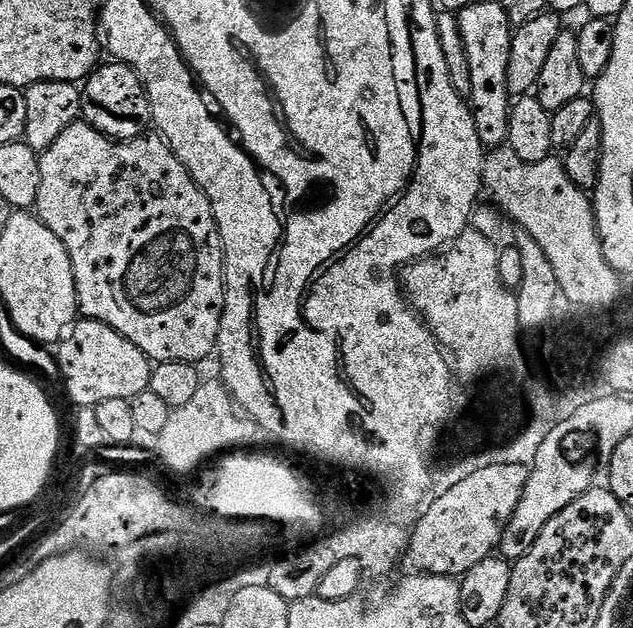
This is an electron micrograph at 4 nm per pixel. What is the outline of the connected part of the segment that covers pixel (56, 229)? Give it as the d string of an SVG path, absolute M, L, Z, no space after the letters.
M78 121L70 125L66 132L59 137L59 141L55 141L55 145L51 145L51 149L40 152L41 164L39 165L39 197L35 204L35 214L40 219L43 225L47 225L47 229L51 229L55 233L55 237L59 237L59 241L65 243L67 253L71 257L71 269L75 277L75 289L77 290L77 310L86 319L94 319L103 325L107 325L111 329L115 329L123 337L127 337L127 341L131 341L131 345L135 345L143 352L146 357L154 364L170 363L171 361L179 361L180 363L192 363L194 365L200 364L200 359L205 359L210 354L211 356L217 349L217 338L221 332L221 318L225 312L225 252L221 250L221 238L217 232L217 222L213 216L213 210L209 204L209 198L201 192L201 187L189 175L189 171L179 161L179 157L175 157L175 153L170 149L168 143L164 138L157 133L146 133L139 136L137 139L126 139L118 141L109 139L101 131L96 131L87 122Z

